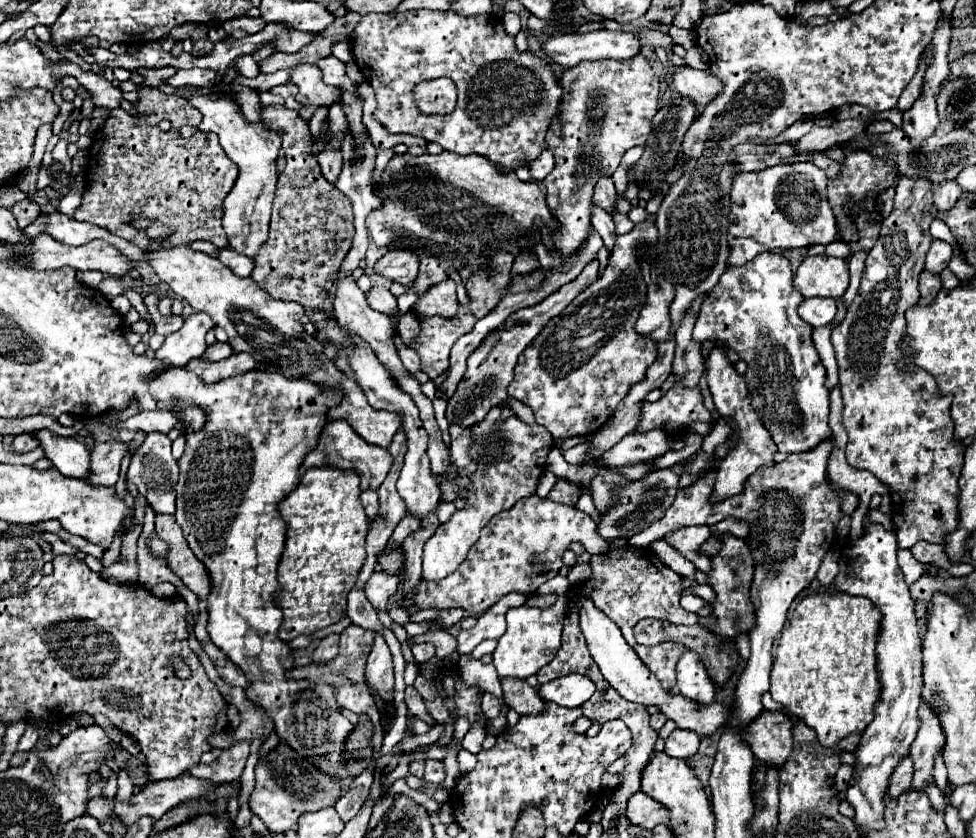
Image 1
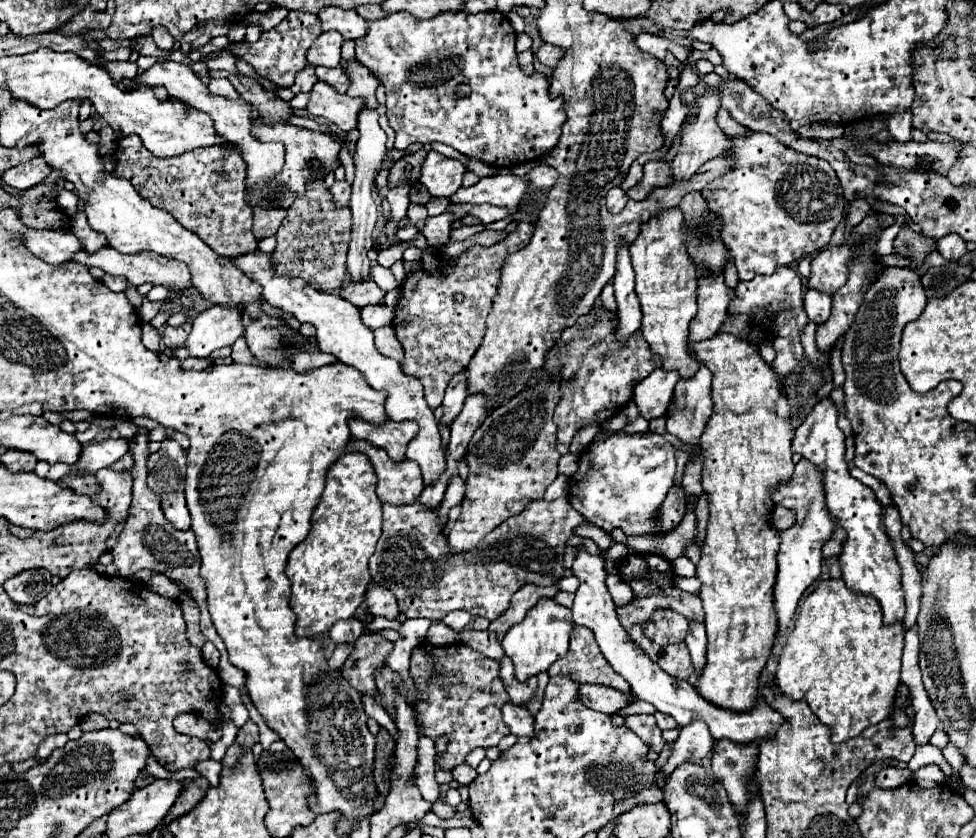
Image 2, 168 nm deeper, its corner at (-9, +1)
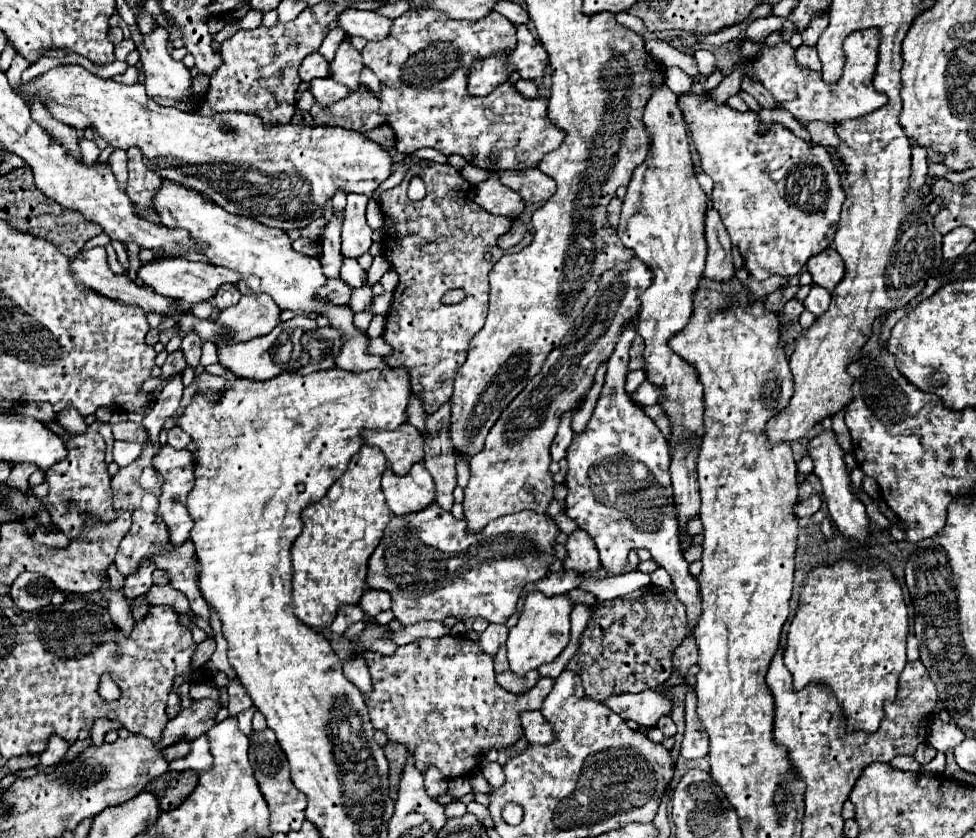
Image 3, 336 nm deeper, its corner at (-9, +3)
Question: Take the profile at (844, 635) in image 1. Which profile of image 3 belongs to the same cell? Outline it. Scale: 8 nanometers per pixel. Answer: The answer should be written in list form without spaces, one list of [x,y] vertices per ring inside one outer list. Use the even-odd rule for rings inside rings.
[[[866,559],[862,563],[854,563],[854,561],[838,561],[834,565],[818,565],[814,567],[808,575],[806,581],[802,585],[800,591],[800,603],[798,603],[798,611],[790,623],[790,631],[788,631],[788,641],[786,641],[786,649],[784,649],[784,665],[788,667],[788,671],[794,675],[794,687],[802,689],[808,683],[824,683],[828,685],[838,704],[842,707],[846,719],[848,719],[848,731],[868,731],[874,733],[880,727],[880,721],[884,719],[884,701],[894,701],[896,699],[896,691],[898,691],[898,679],[900,673],[906,665],[906,639],[908,639],[908,611],[906,611],[906,603],[902,597],[902,589],[896,581],[896,577],[892,575],[892,571],[888,567],[882,567],[876,559]]]

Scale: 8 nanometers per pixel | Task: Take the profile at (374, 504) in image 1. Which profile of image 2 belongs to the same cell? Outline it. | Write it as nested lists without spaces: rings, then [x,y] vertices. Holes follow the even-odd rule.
[[[566,497],[556,501],[538,499],[522,513],[490,531],[485,541],[478,545],[490,549],[490,555],[481,555],[485,550],[477,549],[464,557],[448,549],[444,533],[436,533],[436,521],[432,521],[434,511],[416,503],[384,503],[382,511],[382,535],[370,557],[372,581],[392,589],[398,607],[406,617],[428,617],[432,621],[438,621],[456,609],[494,621],[508,609],[512,595],[522,585],[556,585],[564,575],[566,543],[574,535],[574,529],[586,523]]]

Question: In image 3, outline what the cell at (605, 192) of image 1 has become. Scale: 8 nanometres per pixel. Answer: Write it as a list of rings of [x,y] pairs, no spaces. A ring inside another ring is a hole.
[[[614,197],[608,205],[608,221],[612,223],[612,227],[618,227],[618,217],[620,217],[620,209],[622,209],[622,201],[618,197]]]

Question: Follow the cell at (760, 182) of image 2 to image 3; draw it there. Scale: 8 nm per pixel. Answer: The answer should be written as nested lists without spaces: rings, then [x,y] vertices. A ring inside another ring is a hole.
[[[684,93],[678,97],[678,107],[688,123],[694,149],[702,161],[702,171],[714,179],[712,207],[720,213],[732,245],[738,245],[744,257],[744,267],[758,281],[776,273],[784,277],[800,275],[806,261],[828,249],[834,241],[842,203],[846,199],[830,153],[816,143],[792,135],[780,123],[772,123],[766,127],[766,133],[758,135],[762,123],[754,111],[740,113],[730,109],[726,103],[712,103],[706,93]]]

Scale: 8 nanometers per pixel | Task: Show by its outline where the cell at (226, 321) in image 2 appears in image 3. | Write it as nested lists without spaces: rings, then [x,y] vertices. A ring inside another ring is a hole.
[[[256,293],[240,297],[238,305],[228,307],[216,319],[234,333],[234,341],[248,341],[268,335],[280,323],[282,309],[270,299],[270,295]]]

